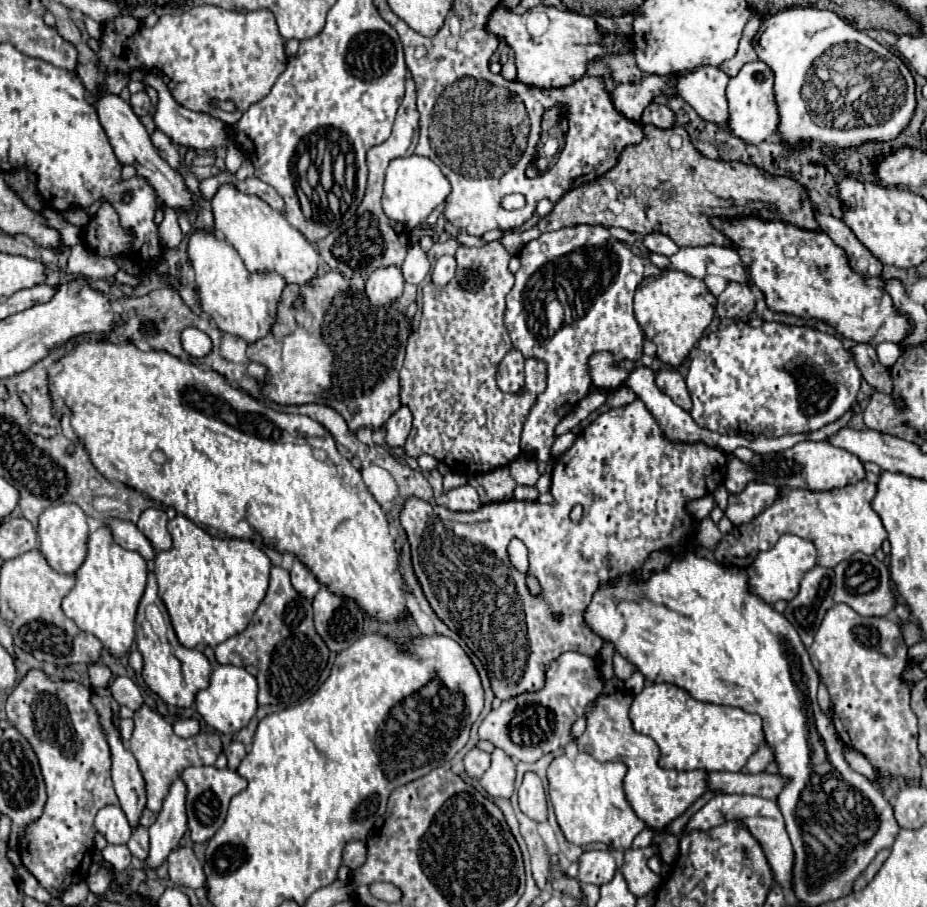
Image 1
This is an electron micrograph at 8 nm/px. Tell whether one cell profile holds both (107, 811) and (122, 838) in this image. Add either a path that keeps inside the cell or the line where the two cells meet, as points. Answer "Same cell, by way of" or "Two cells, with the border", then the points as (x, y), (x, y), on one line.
Same cell, by way of (122, 822)

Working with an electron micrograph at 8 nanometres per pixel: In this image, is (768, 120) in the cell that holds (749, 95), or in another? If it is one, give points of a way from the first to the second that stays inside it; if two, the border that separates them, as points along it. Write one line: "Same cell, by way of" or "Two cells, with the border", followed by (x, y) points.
Same cell, by way of (754, 98)

